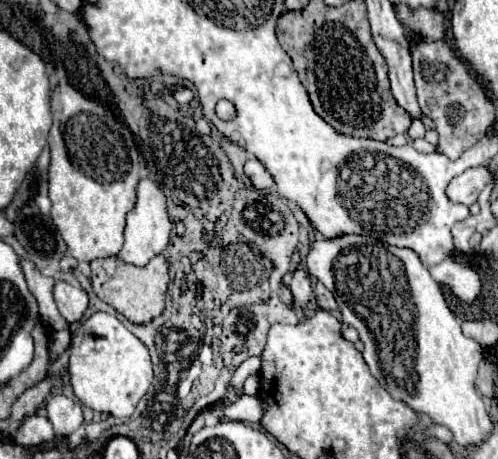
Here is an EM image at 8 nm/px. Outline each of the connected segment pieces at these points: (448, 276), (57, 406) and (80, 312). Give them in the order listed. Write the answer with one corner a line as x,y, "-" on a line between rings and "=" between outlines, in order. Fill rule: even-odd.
446,258
442,264
434,266
432,276
436,282
450,286
450,290
462,300
462,302
474,302
482,290
480,276
474,268
468,264
460,264
454,258
=
56,394
46,402
46,414
54,426
56,436
70,436
82,424
80,402
78,400
74,402
72,398
64,394
=
56,282
54,300
68,324
80,322
88,308
88,294
82,288
74,288
68,282

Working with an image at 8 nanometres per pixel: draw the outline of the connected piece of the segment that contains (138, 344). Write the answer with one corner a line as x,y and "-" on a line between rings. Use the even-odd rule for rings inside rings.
106,312
92,314
72,336
68,374
74,394
84,406
94,412
108,412
116,418
130,418
154,380
150,352
144,342
136,338
116,316

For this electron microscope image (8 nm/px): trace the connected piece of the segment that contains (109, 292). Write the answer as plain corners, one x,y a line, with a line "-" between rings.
160,254
148,262
148,266
124,266
118,256
112,258
98,258
90,262
92,268
92,288
96,296
110,306
114,306
120,314
124,314
130,322
136,324
146,324
152,318
160,316
164,310
164,298
166,298
166,288
168,288
168,262

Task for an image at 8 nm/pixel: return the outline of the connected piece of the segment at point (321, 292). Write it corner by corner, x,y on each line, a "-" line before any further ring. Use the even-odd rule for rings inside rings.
316,282
316,286
314,286
314,296
316,296
320,308
324,308
324,310
328,310
328,312
338,312
338,304
336,304
332,292
330,292
322,282

